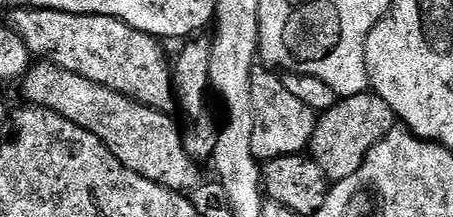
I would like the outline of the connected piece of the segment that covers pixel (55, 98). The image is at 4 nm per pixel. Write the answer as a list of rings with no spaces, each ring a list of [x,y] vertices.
[[[45,62],[35,63],[20,87],[26,91],[27,105],[52,110],[68,118],[68,122],[76,122],[76,126],[96,134],[96,138],[100,138],[100,142],[104,142],[104,146],[108,146],[108,150],[112,150],[112,154],[116,154],[118,161],[128,166],[128,170],[183,194],[196,191],[203,183],[199,161],[193,160],[188,150],[184,150],[179,125],[177,128],[167,113],[157,112],[80,74],[72,74],[72,70]]]

